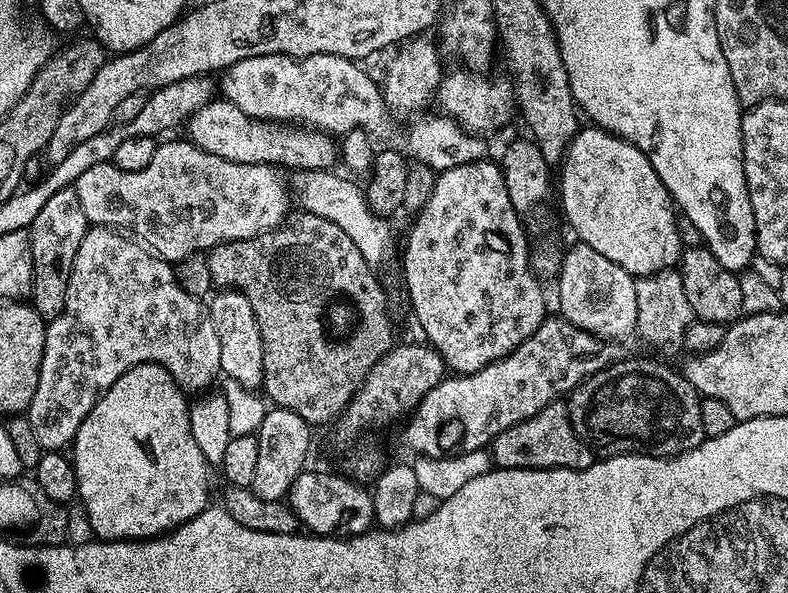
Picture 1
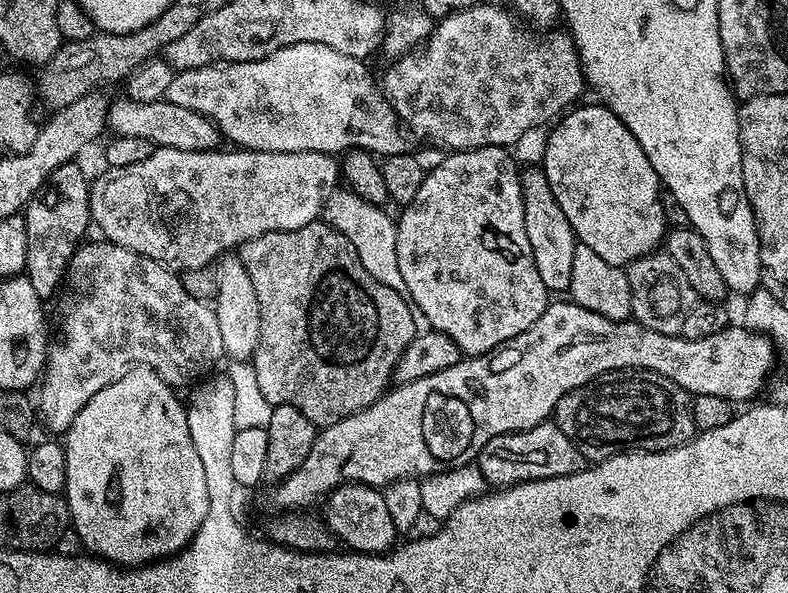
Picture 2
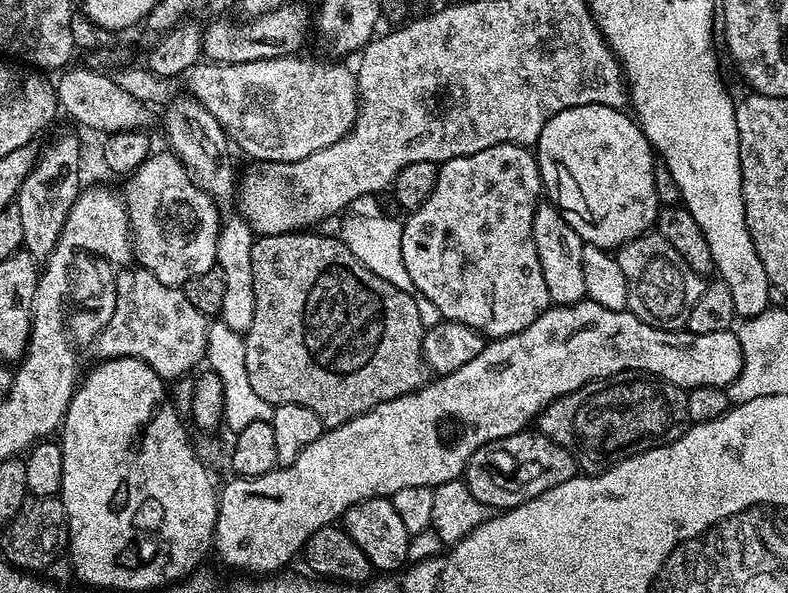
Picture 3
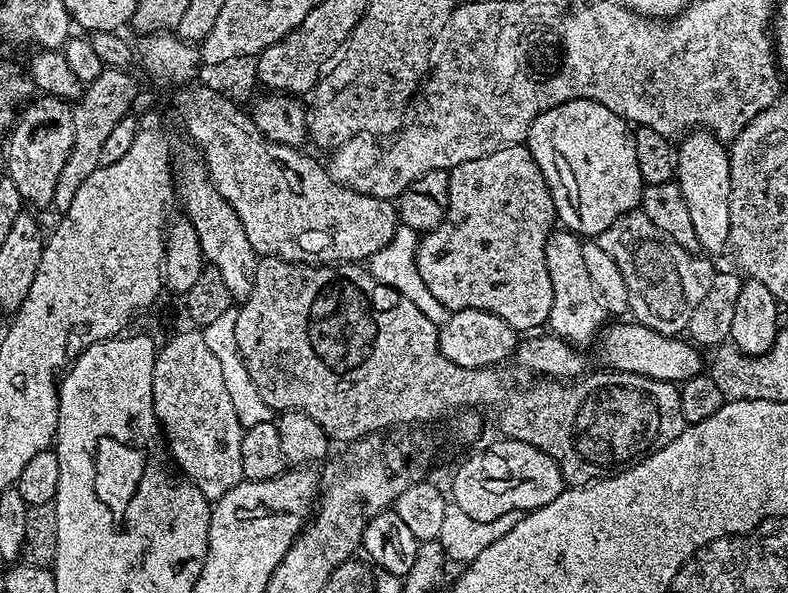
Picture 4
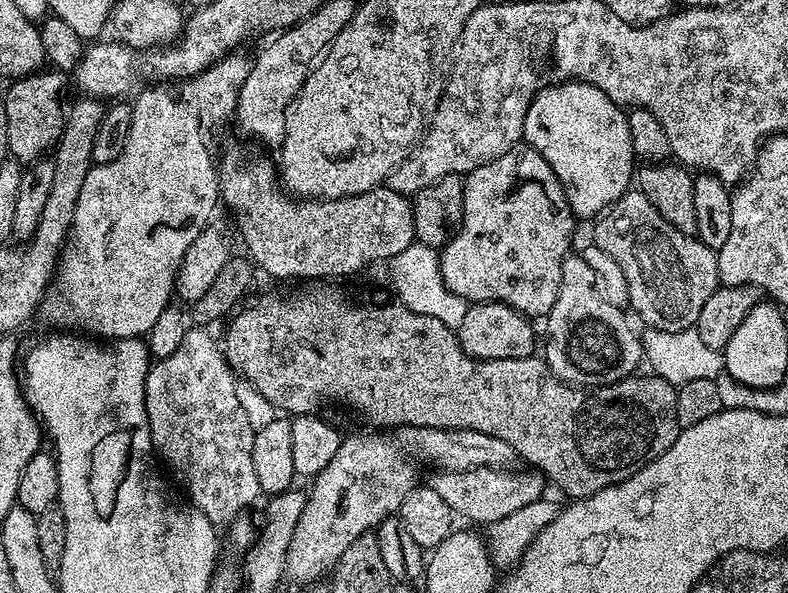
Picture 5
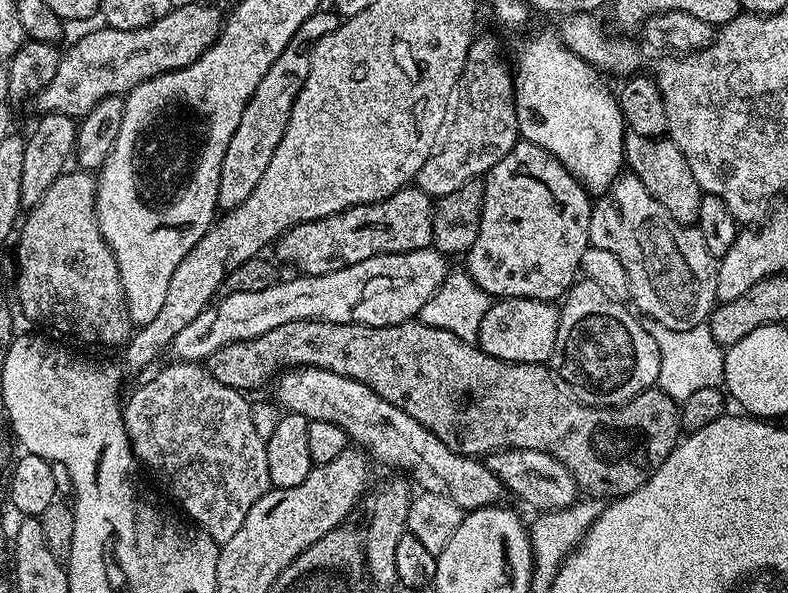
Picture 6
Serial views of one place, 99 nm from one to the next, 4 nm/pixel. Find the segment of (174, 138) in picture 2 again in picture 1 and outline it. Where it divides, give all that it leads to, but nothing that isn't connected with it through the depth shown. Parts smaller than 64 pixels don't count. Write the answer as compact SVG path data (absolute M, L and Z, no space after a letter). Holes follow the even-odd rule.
M213 98L208 104L202 106L186 121L187 139L214 154L218 158L226 158L226 162L242 162L243 164L271 164L281 166L283 169L296 168L305 172L318 172L333 167L332 163L338 160L338 144L329 133L322 129L301 126L298 123L275 123L270 120L256 120L230 100Z

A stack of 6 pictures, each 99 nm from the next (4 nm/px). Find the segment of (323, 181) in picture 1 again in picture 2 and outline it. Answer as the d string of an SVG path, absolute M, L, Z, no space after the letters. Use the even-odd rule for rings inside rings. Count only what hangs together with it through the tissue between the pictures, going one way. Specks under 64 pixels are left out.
M349 190L340 191L333 191L324 201L323 219L334 230L350 238L350 246L358 250L358 258L362 258L362 266L366 266L366 271L373 278L378 278L382 286L390 286L390 290L406 293L406 282L402 282L402 273L398 271L396 220L388 217L383 207L364 201L358 194Z

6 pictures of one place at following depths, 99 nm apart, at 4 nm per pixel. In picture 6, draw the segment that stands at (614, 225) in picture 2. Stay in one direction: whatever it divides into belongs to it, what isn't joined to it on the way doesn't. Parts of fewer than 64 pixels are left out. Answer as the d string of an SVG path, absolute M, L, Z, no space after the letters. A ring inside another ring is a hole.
M540 32L532 36L520 48L520 57L514 64L514 91L516 94L516 121L520 136L534 146L542 146L581 186L592 194L603 194L608 187L621 176L624 163L624 133L626 125L622 118L620 102L615 91L608 89L609 81L600 71L586 63L578 54L574 54L564 45L559 35L551 36Z

